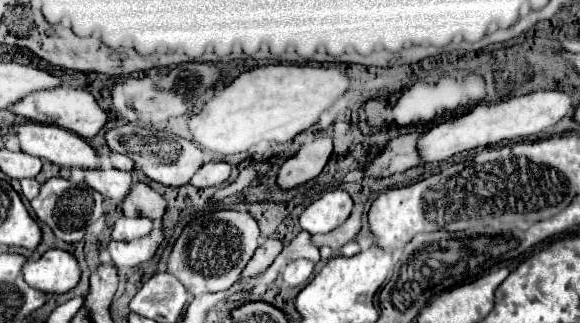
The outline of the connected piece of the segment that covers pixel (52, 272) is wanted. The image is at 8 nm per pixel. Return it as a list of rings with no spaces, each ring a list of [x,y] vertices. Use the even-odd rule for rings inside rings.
[[[51,249],[37,261],[27,261],[23,267],[23,277],[31,287],[41,289],[43,293],[67,293],[77,287],[81,267],[71,253]]]

